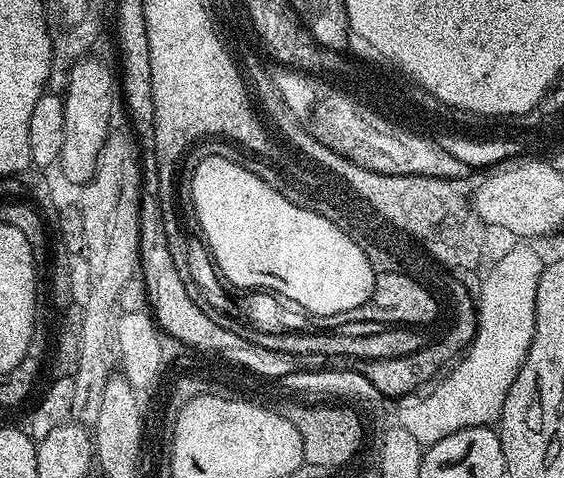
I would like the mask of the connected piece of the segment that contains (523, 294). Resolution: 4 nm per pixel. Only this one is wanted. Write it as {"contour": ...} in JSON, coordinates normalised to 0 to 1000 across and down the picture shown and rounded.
{"contour":[[[934,510],[931,519],[918,521],[915,529],[906,529],[894,542],[892,554],[885,554],[885,563],[878,563],[878,571],[871,571],[871,588],[863,588],[863,605],[856,605],[856,623],[846,632],[848,680],[842,688],[842,705],[835,711],[833,722],[828,724],[824,736],[830,741],[826,764],[814,770],[814,780],[807,780],[793,803],[784,803],[762,818],[743,822],[729,822],[722,831],[711,831],[715,843],[707,864],[713,864],[713,885],[722,889],[718,902],[729,897],[729,910],[743,914],[741,927],[750,935],[775,927],[782,918],[789,918],[789,910],[803,910],[803,902],[817,902],[824,893],[853,893],[855,889],[871,893],[883,883],[888,860],[895,851],[895,826],[902,826],[902,810],[910,810],[910,793],[917,793],[917,776],[924,776],[924,768],[931,759],[931,743],[938,743],[938,726],[945,718],[945,692],[949,690],[949,636],[952,634],[952,592],[963,573],[963,556],[966,548],[957,538],[957,523]]]}

